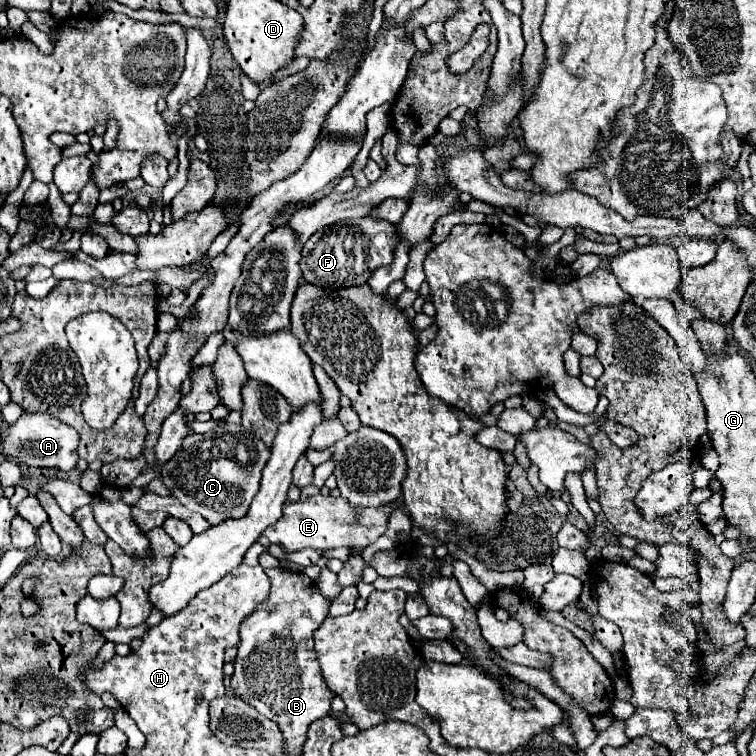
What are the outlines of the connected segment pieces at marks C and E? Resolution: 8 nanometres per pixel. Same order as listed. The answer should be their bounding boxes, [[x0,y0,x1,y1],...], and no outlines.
[[159,424,269,526],[263,494,403,554]]

